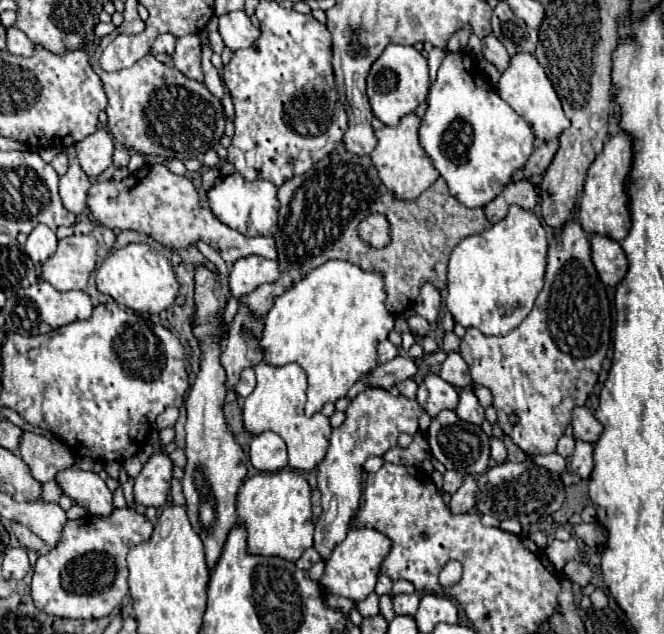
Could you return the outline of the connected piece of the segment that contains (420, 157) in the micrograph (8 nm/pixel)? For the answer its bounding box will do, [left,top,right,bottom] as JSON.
[370,114,438,200]

